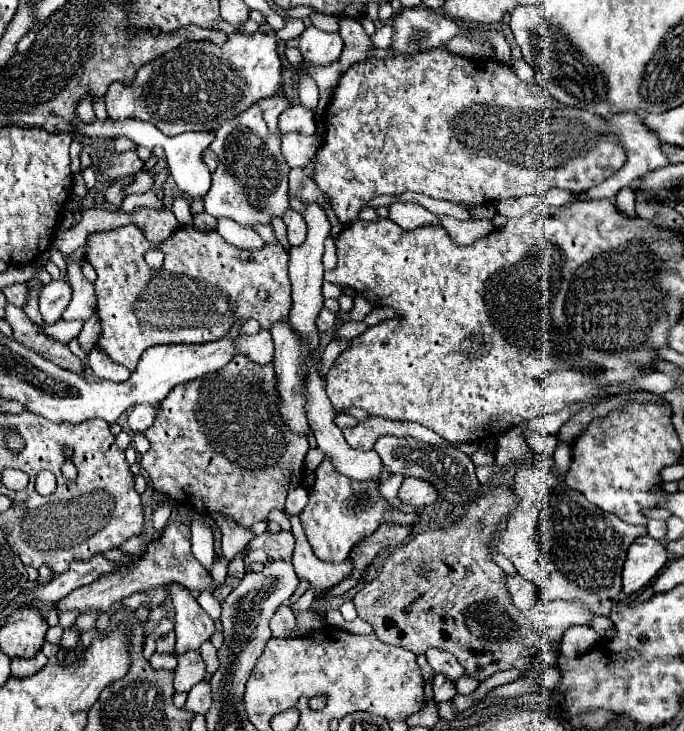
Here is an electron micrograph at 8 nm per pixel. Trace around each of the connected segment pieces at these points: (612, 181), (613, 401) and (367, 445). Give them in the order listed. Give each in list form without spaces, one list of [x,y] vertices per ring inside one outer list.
[[[614,114],[614,116],[610,116],[608,120],[612,122],[612,132],[618,136],[620,144],[622,144],[624,150],[626,150],[628,162],[626,162],[626,166],[624,166],[622,170],[618,170],[612,178],[608,178],[608,180],[602,182],[600,186],[594,186],[592,190],[588,190],[588,192],[576,196],[576,200],[604,200],[604,198],[612,200],[612,198],[618,194],[618,190],[628,188],[630,182],[634,182],[636,178],[644,176],[644,174],[650,172],[650,170],[656,170],[656,168],[662,168],[662,166],[668,164],[668,158],[666,158],[666,154],[662,152],[662,140],[660,140],[660,136],[658,136],[654,130],[650,130],[648,126],[644,126],[644,122],[642,122],[642,118],[640,118],[638,114]]]
[[[635,392],[610,397],[608,400],[598,404],[595,407],[589,407],[576,413],[560,429],[558,434],[559,440],[568,443],[575,441],[593,420],[606,417],[610,411],[621,408],[624,404],[631,401],[636,401],[637,403],[651,402],[660,404],[664,400],[660,396],[650,392]]]
[[[372,416],[366,422],[360,422],[354,428],[346,428],[342,430],[344,438],[348,442],[350,448],[356,450],[372,450],[374,442],[384,436],[384,434],[392,434],[392,436],[412,436],[418,438],[422,442],[428,444],[442,444],[448,446],[448,442],[444,438],[440,438],[436,432],[420,426],[420,424],[408,424],[408,422],[392,422],[392,420],[384,420],[378,416]]]

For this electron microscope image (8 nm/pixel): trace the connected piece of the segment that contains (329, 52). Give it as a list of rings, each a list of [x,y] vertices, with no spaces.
[[[314,26],[306,28],[296,40],[288,40],[286,44],[290,48],[298,48],[302,58],[314,66],[332,64],[340,58],[342,52],[342,38],[338,34],[330,34]]]

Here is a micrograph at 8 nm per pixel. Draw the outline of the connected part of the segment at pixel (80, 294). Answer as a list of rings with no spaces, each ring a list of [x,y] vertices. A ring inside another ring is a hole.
[[[72,260],[68,262],[68,282],[72,284],[72,302],[62,314],[62,320],[78,320],[90,318],[96,312],[96,294],[94,286],[82,274],[82,262]]]

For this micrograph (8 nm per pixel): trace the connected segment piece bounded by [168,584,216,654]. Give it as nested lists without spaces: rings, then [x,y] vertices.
[[[168,584],[168,594],[174,606],[174,632],[176,632],[176,654],[192,648],[200,648],[214,632],[214,622],[196,602],[196,596],[180,584]]]

